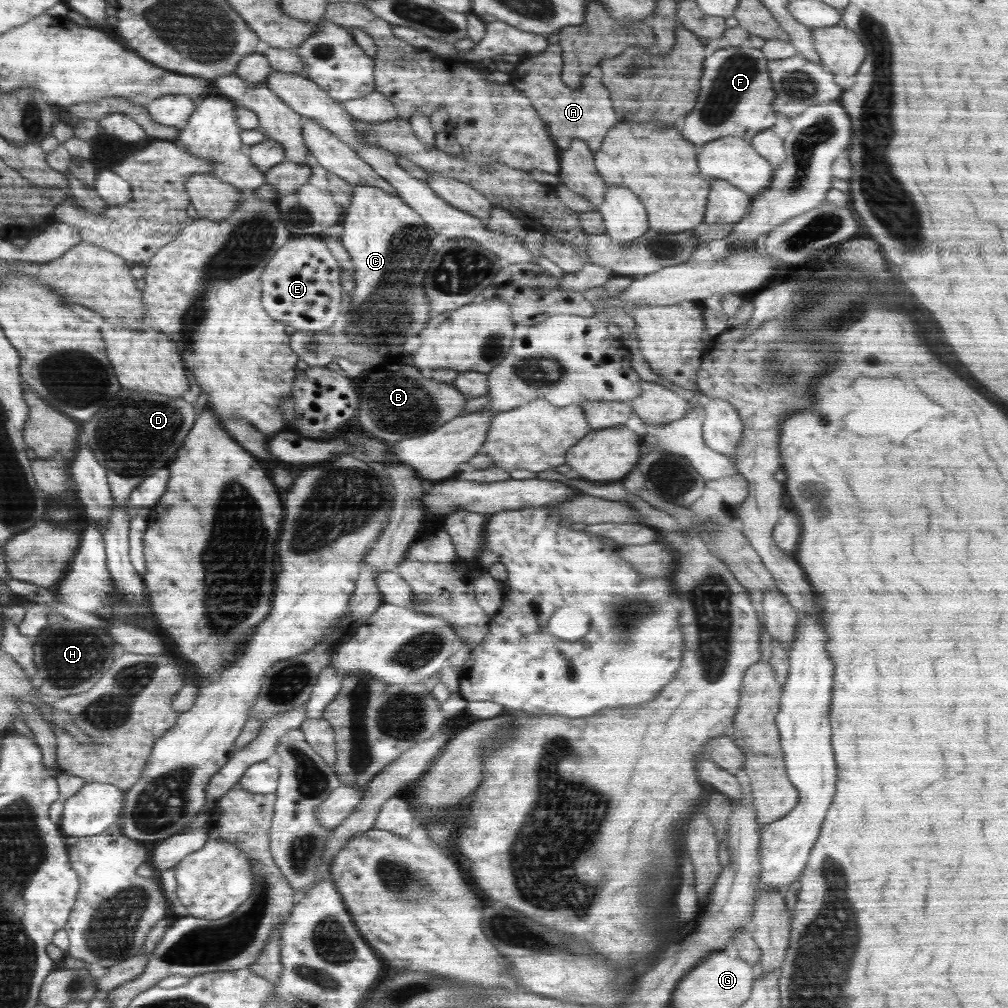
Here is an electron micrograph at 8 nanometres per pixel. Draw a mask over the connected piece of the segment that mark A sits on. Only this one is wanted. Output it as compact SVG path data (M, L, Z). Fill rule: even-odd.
M552 40L546 50L542 50L538 57L522 58L517 67L528 66L530 72L526 72L524 78L512 82L516 89L530 97L532 107L536 109L538 117L546 123L548 133L557 146L562 149L570 148L572 140L584 140L588 148L596 152L602 146L602 140L610 128L620 120L614 111L614 105L608 89L601 83L598 74L589 73L582 78L580 88L566 86L560 74L563 70L561 47Z

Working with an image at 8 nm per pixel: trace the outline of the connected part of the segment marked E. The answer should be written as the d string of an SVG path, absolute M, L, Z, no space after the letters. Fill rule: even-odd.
M323 236L291 237L274 253L260 276L260 303L273 320L292 326L296 331L326 331L339 325L344 312L339 268Z

